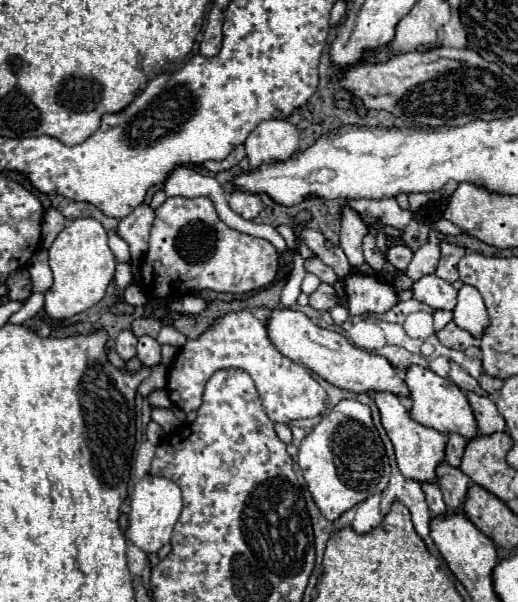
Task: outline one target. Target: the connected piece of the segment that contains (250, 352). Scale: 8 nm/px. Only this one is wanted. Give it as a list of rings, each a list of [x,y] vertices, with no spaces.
[[[236,311],[218,319],[198,339],[188,339],[178,351],[168,371],[168,395],[170,401],[182,411],[196,411],[202,405],[202,393],[208,379],[220,369],[242,369],[246,371],[260,395],[266,415],[274,423],[288,423],[292,419],[316,417],[326,411],[328,395],[322,385],[308,373],[304,365],[294,363],[272,345],[268,329],[250,311]]]

